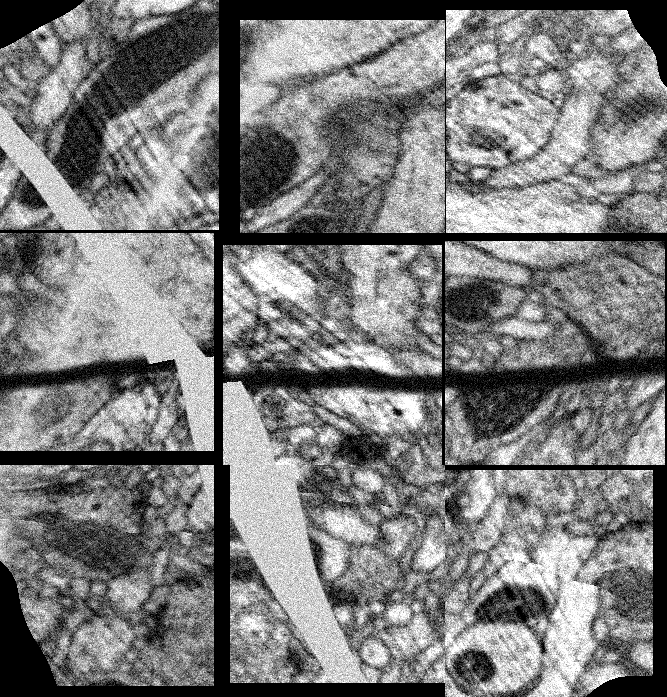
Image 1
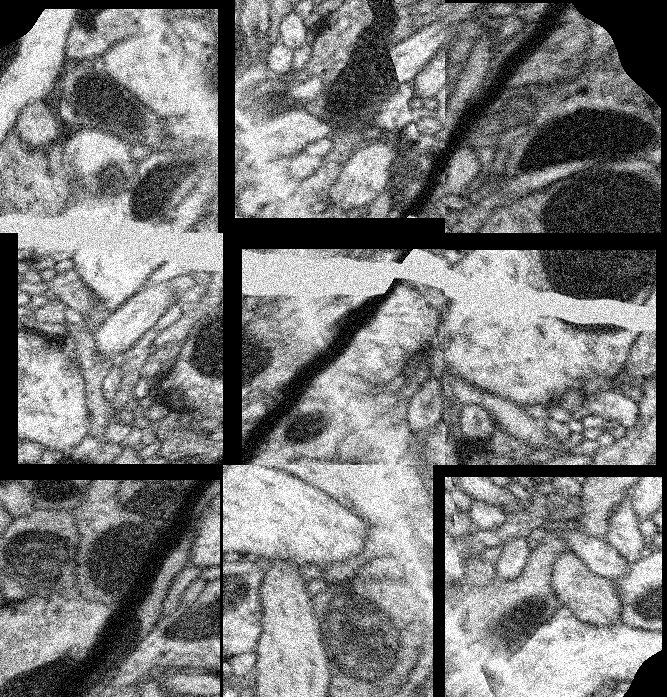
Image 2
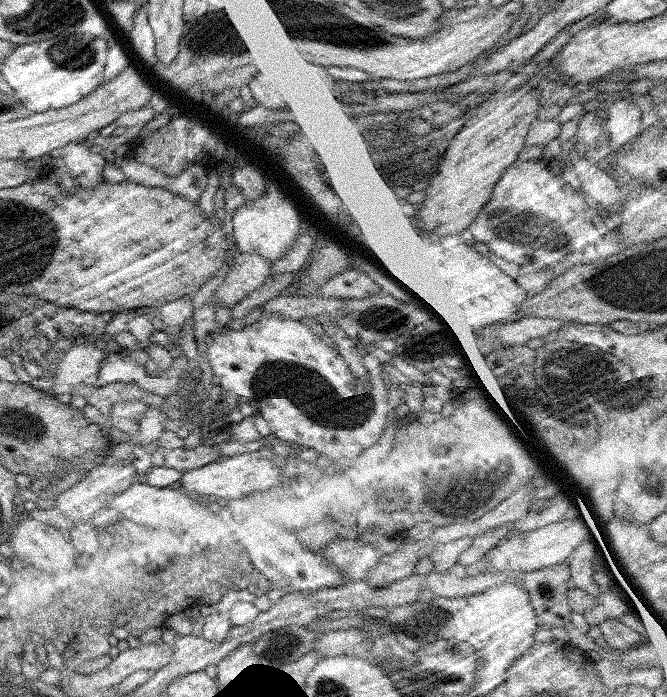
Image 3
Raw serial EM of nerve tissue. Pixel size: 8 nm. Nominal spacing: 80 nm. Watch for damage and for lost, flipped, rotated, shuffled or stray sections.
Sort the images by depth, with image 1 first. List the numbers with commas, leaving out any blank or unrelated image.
1, 3, 2

